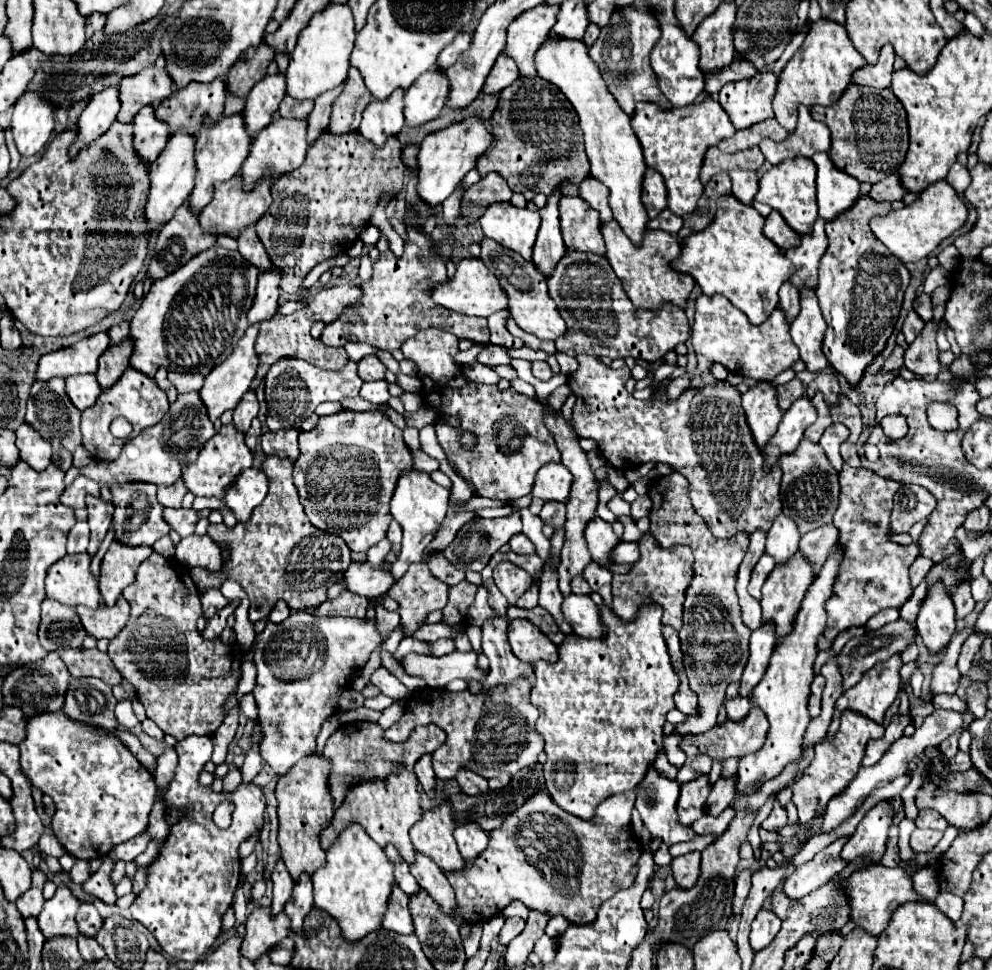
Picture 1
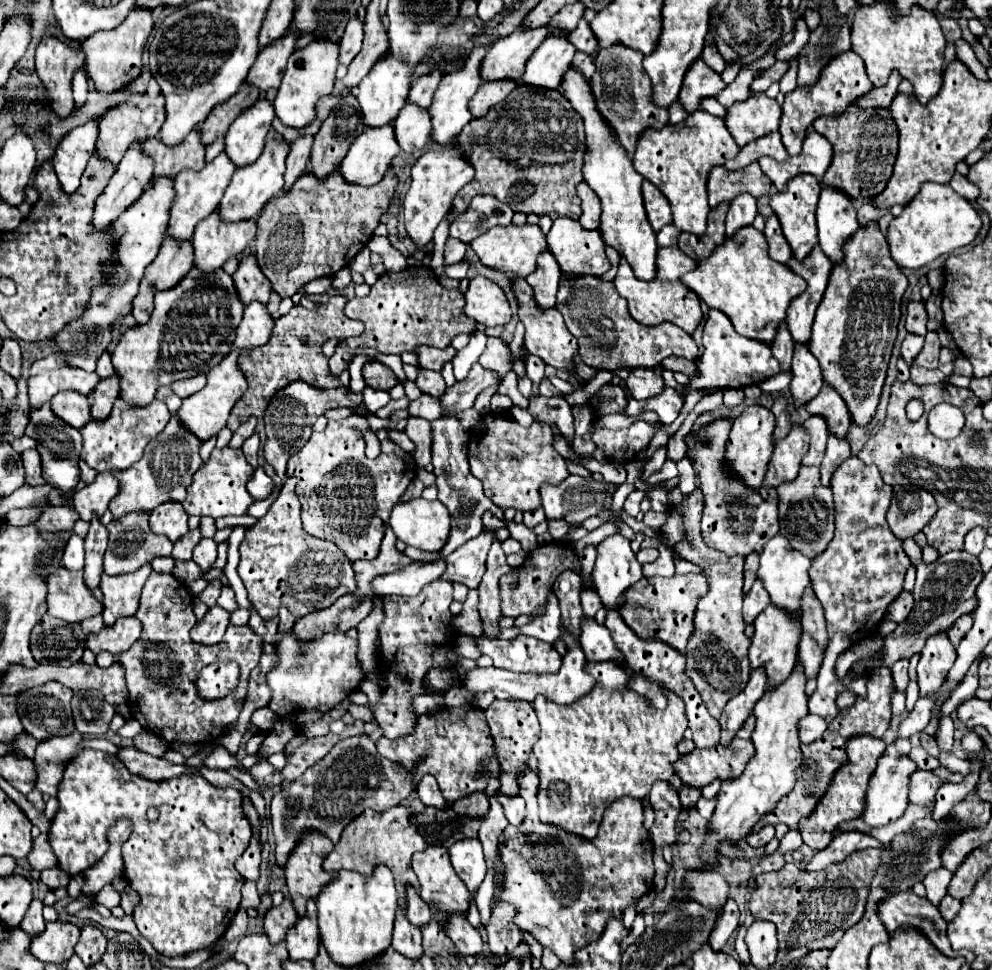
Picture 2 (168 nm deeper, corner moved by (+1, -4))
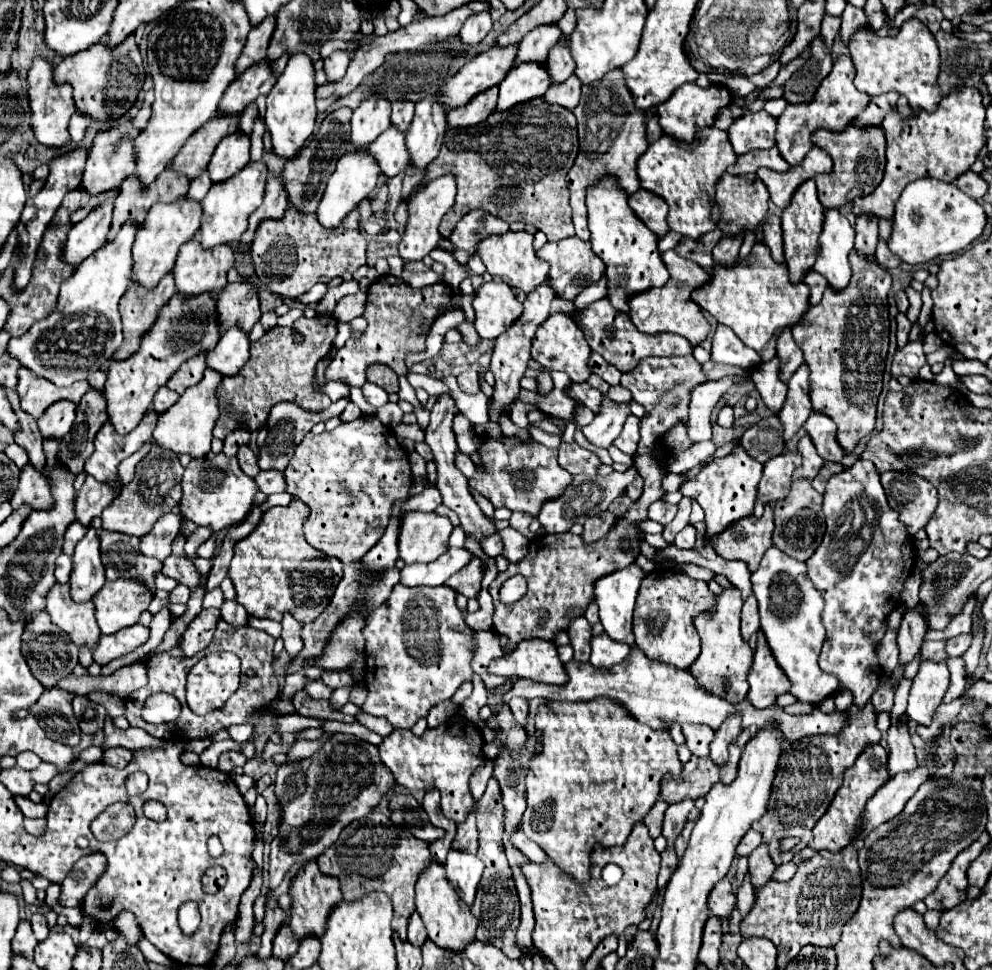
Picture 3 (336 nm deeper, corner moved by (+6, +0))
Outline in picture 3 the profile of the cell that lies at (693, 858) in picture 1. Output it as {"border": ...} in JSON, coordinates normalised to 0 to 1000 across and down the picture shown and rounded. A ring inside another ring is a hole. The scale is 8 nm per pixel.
{"border":[[[727,906],[717,916],[717,923],[713,927],[713,935],[721,945],[735,945],[741,935],[741,919],[735,910],[735,906]]]}

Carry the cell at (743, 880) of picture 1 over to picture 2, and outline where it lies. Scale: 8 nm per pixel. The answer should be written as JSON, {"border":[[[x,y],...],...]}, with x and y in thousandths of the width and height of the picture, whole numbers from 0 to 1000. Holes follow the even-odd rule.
{"border":[[[734,927],[734,931],[726,941],[726,947],[722,947],[722,958],[718,958],[718,964],[714,966],[714,974],[718,976],[718,980],[728,980],[728,976],[744,956],[744,943],[746,941],[742,929]]]}

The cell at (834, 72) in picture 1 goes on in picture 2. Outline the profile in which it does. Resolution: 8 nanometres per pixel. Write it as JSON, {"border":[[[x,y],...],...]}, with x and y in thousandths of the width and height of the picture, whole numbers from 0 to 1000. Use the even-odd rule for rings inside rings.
{"border":[[[851,53],[843,61],[839,61],[835,69],[831,69],[821,90],[804,90],[802,94],[794,96],[788,108],[788,127],[786,127],[786,139],[794,160],[806,160],[810,139],[825,121],[849,119],[855,112],[855,108],[863,106],[867,98],[875,98],[875,94],[879,94],[879,86],[873,77],[871,63],[861,53]]]}

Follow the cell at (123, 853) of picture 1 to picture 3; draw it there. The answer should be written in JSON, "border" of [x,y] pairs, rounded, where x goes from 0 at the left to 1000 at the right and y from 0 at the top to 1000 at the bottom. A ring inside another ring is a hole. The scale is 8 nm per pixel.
{"border":[[[92,879],[80,886],[80,890],[76,890],[68,906],[61,910],[59,931],[64,935],[82,935],[84,923],[92,916],[94,910],[98,910],[98,906],[106,900],[106,896],[108,896],[108,886],[104,879]]]}

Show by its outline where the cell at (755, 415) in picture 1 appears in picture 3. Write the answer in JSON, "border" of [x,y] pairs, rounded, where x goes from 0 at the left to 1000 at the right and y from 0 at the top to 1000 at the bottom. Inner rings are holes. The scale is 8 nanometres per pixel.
{"border":[[[743,457],[743,461],[735,469],[727,473],[719,473],[713,481],[709,481],[703,488],[703,492],[686,498],[684,506],[693,512],[699,512],[711,527],[713,558],[717,552],[723,552],[723,547],[729,547],[729,543],[733,543],[741,535],[747,535],[749,531],[759,529],[767,490],[769,490],[769,479],[763,473],[759,473],[747,457]]]}

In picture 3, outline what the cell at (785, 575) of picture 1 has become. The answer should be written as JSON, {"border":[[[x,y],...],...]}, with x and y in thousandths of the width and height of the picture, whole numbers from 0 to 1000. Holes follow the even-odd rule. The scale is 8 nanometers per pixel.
{"border":[[[763,651],[761,677],[759,677],[759,686],[755,690],[753,700],[755,700],[753,721],[763,731],[777,729],[781,725],[781,721],[787,714],[793,714],[797,708],[797,702],[793,700],[791,692],[787,692],[785,684],[781,681],[769,651]]]}

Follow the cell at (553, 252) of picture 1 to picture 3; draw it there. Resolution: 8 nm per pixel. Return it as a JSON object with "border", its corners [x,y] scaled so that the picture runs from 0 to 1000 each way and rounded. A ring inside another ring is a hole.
{"border":[[[549,288],[549,292],[545,292],[543,296],[539,296],[535,302],[529,304],[527,310],[527,323],[525,327],[509,341],[509,345],[501,347],[499,352],[499,362],[497,362],[497,370],[495,370],[495,385],[499,387],[499,403],[497,403],[497,420],[493,422],[493,430],[495,434],[501,434],[503,426],[507,424],[509,418],[513,418],[521,405],[523,405],[523,393],[529,387],[531,378],[533,378],[533,360],[535,360],[535,349],[541,341],[541,337],[553,327],[553,319],[555,319],[555,310],[559,308],[559,300],[553,294],[553,288]]]}

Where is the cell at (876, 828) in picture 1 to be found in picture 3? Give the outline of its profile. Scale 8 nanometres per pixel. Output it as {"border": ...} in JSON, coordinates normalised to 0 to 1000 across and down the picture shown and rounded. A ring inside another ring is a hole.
{"border":[[[898,749],[894,756],[894,768],[896,768],[896,780],[894,780],[896,803],[908,795],[920,795],[926,791],[922,770],[916,764],[914,749]]]}

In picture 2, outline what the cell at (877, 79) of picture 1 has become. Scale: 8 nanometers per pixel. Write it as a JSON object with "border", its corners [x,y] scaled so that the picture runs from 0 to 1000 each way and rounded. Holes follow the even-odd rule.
{"border":[[[901,73],[895,81],[895,86],[891,90],[885,90],[885,92],[879,92],[873,100],[867,100],[867,104],[863,104],[867,110],[873,110],[873,112],[883,112],[883,110],[891,110],[895,112],[903,94],[905,94],[905,88],[907,88],[907,77]]]}

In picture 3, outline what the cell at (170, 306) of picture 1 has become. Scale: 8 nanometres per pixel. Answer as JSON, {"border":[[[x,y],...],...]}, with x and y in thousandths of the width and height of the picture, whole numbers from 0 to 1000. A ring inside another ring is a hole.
{"border":[[[207,300],[201,304],[176,302],[168,314],[162,316],[156,335],[142,347],[142,356],[130,370],[114,372],[110,376],[110,387],[106,395],[106,411],[110,432],[122,448],[134,444],[140,438],[140,432],[146,424],[152,422],[156,403],[170,393],[170,389],[193,368],[201,364],[211,364],[221,347],[221,325],[219,310],[215,308],[215,300]]]}

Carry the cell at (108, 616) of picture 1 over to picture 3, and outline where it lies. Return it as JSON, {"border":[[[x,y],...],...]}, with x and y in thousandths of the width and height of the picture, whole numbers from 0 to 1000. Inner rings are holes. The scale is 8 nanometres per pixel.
{"border":[[[142,642],[120,648],[114,655],[102,655],[98,665],[94,667],[94,679],[100,686],[108,686],[114,679],[120,679],[134,671],[138,665],[144,665],[150,659],[150,648]]]}

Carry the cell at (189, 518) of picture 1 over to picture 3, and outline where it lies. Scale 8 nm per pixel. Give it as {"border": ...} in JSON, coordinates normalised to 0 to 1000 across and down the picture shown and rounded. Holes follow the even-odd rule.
{"border":[[[180,552],[174,558],[174,570],[164,578],[164,593],[178,597],[184,603],[191,603],[191,607],[197,607],[201,603],[201,591],[195,582],[195,578],[186,572],[186,554]]]}

